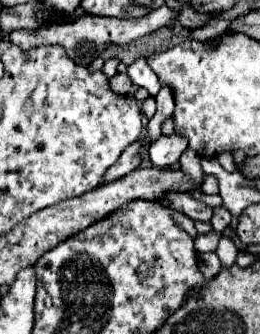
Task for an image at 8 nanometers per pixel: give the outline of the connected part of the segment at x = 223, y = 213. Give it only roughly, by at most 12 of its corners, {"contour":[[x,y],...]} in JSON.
{"contour":[[215,207],[211,218],[214,231],[222,235],[232,220],[225,207]]}

